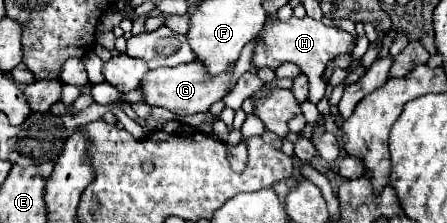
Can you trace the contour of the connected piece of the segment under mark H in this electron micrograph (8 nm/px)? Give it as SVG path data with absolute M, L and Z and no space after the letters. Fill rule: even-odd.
M293 16L287 22L281 22L281 20L275 20L271 24L267 22L265 28L261 30L261 38L263 40L257 44L255 54L253 54L255 68L267 66L267 68L275 70L285 62L295 64L309 78L309 100L313 104L317 104L321 100L321 96L323 96L325 86L323 86L321 74L323 74L327 62L335 60L335 58L339 58L343 54L349 54L353 50L353 46L355 46L355 40L353 40L353 36L349 32L345 32L341 28L325 26L323 22L317 22L317 20L309 18L309 16L305 16L301 20Z

